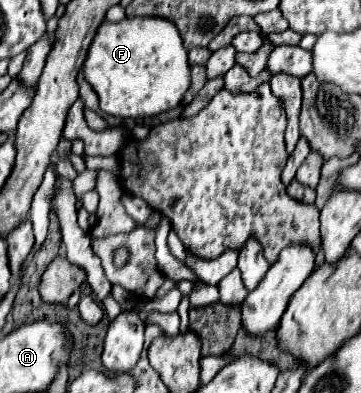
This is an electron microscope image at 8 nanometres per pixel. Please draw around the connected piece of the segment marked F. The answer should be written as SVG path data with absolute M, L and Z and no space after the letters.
M153 16L131 18L131 20L125 18L117 24L103 20L103 24L97 28L97 34L83 62L83 76L97 92L99 108L105 114L117 118L149 118L167 112L171 108L177 108L191 82L189 70L191 68L187 62L187 50L183 48L183 40L175 30L175 24L165 18L153 18Z

